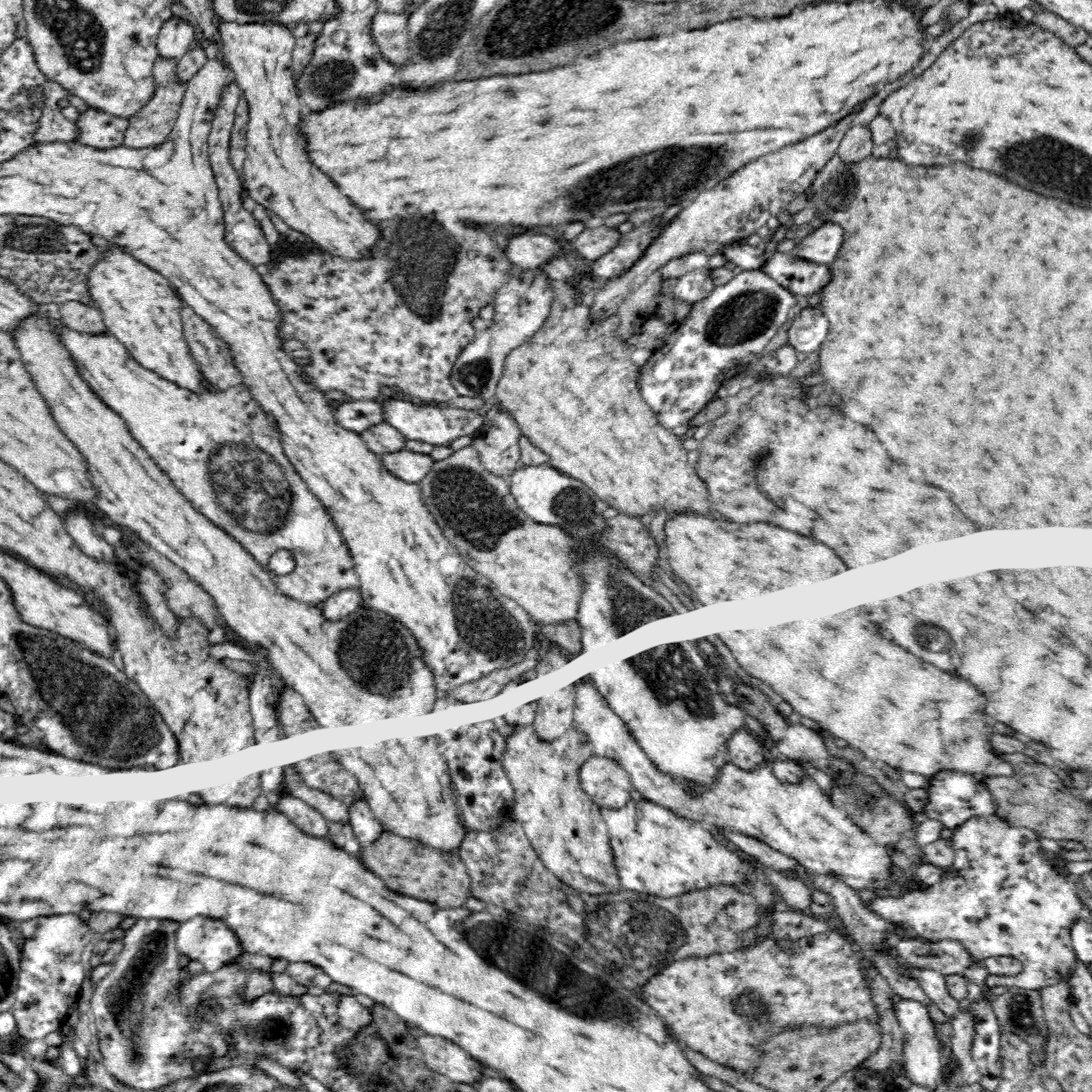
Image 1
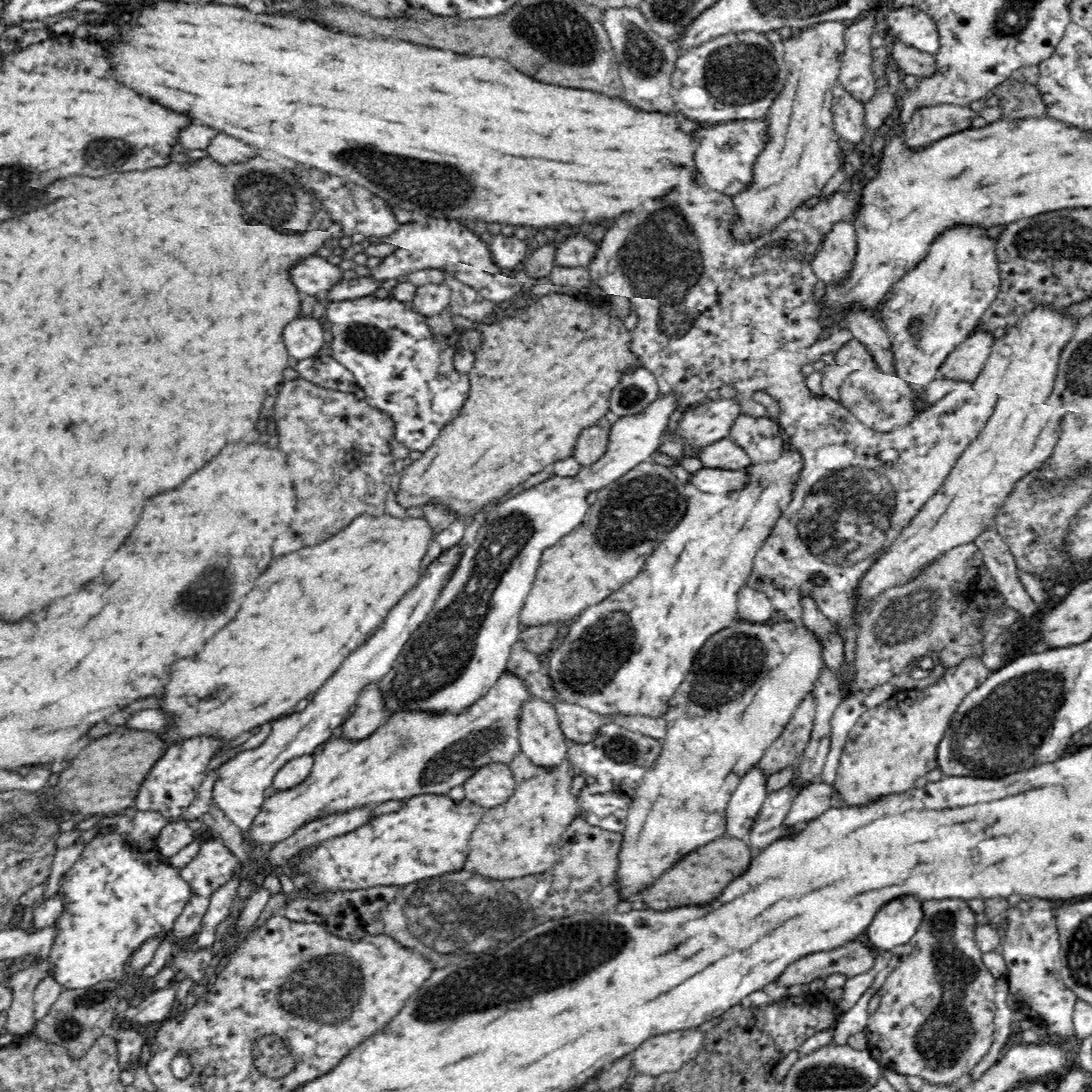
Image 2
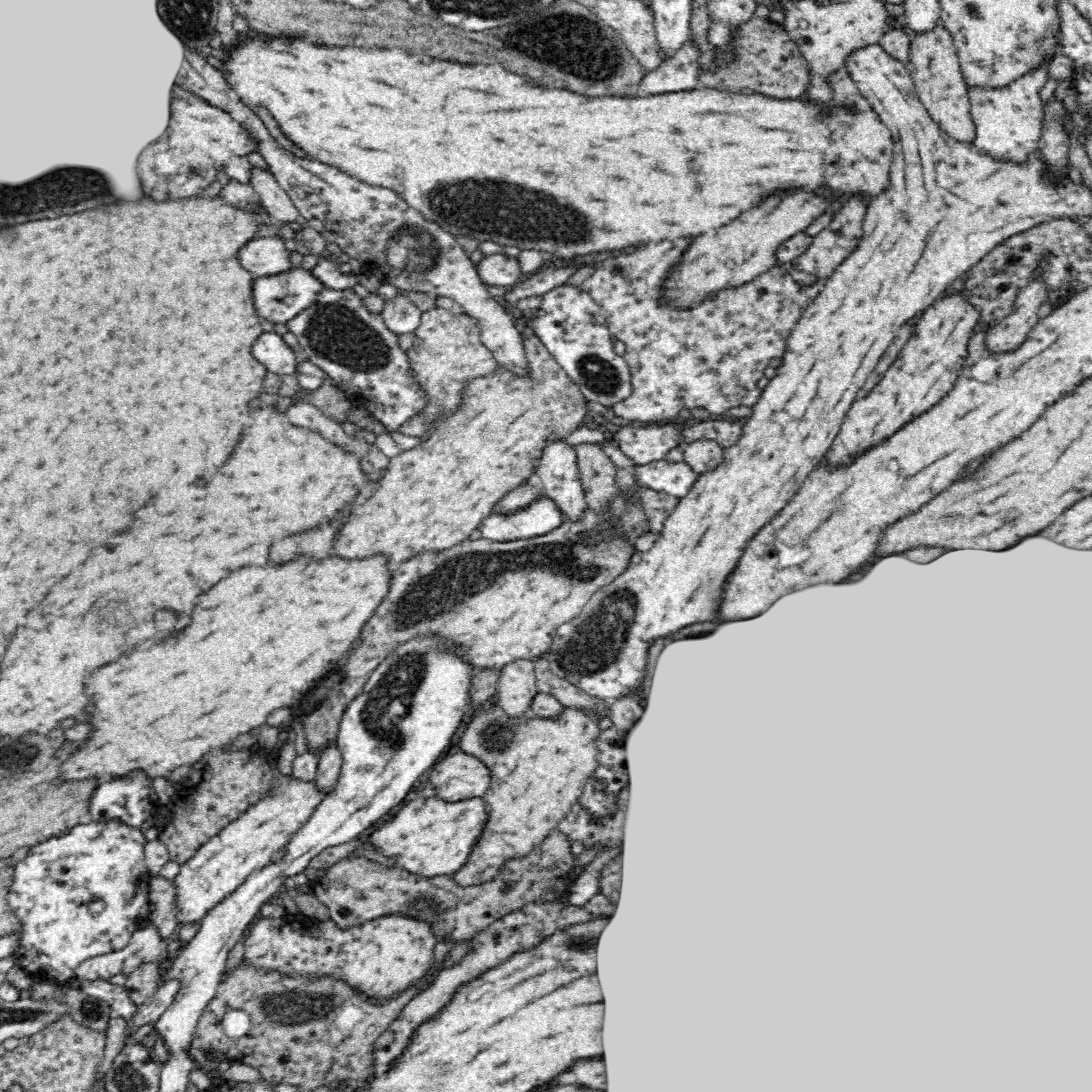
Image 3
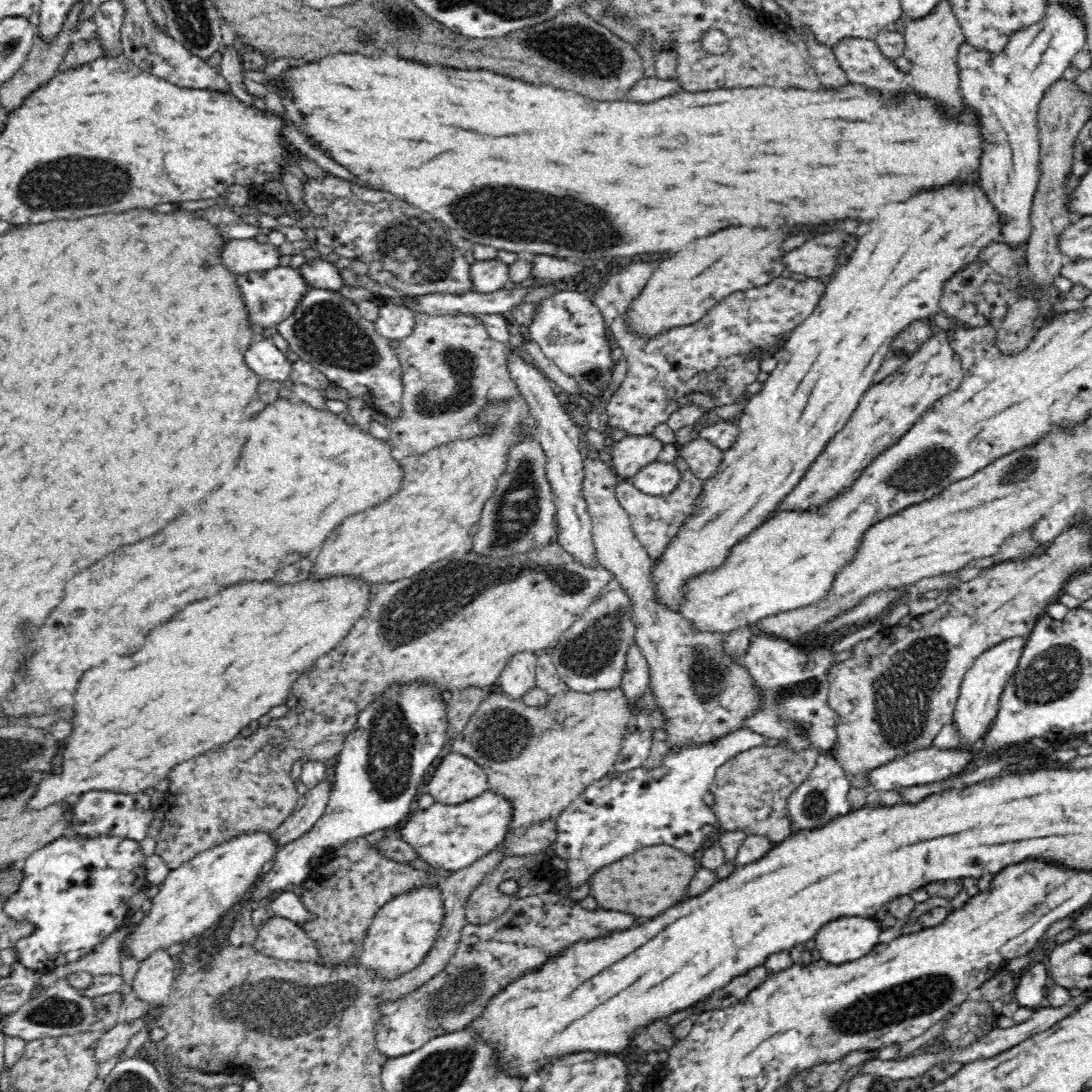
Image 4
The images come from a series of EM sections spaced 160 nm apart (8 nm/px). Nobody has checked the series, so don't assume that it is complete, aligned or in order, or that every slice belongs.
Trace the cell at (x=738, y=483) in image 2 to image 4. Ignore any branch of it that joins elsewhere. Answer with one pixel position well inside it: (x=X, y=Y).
(x=659, y=479)

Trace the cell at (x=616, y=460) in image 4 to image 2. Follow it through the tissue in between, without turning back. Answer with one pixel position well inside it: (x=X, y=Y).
(x=711, y=422)

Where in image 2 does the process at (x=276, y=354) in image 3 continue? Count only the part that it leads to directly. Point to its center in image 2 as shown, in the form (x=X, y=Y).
(x=304, y=338)

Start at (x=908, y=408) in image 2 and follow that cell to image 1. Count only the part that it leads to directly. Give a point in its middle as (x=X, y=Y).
(x=210, y=352)

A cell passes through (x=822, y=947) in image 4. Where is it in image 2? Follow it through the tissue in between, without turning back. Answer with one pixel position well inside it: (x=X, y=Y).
(x=896, y=925)

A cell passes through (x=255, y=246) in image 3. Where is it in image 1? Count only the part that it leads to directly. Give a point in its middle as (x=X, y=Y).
(x=821, y=245)

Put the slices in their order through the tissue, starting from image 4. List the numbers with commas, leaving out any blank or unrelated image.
4, 3, 1, 2

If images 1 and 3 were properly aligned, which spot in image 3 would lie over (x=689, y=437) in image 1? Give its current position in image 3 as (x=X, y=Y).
(x=384, y=457)

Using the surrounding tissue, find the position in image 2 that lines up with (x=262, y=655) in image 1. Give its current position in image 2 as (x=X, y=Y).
(x=844, y=670)

